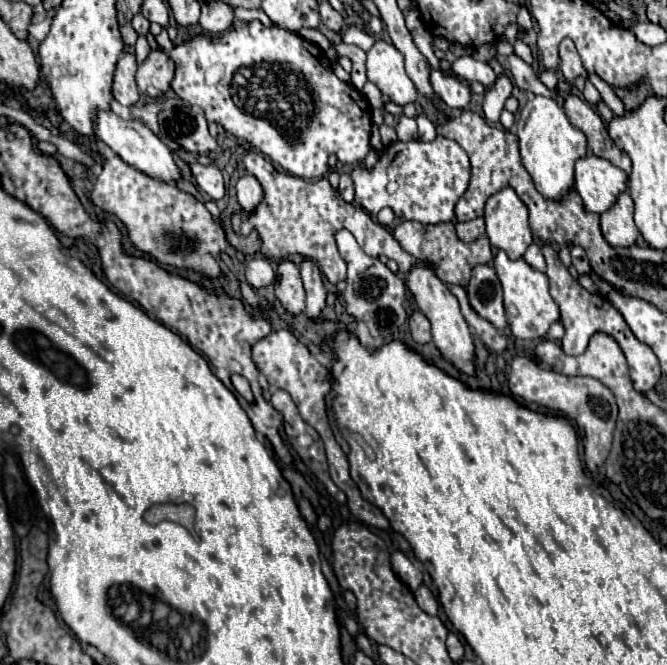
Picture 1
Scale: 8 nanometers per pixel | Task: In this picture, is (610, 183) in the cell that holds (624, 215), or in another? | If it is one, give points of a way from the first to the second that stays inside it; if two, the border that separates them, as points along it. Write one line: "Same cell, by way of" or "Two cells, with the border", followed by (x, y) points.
Two cells, with the border (600, 215), (614, 206), (620, 194), (628, 191)

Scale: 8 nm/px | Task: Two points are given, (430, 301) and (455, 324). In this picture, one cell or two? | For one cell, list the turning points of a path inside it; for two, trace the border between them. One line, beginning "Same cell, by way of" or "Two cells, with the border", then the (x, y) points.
Same cell, by way of (444, 311)

